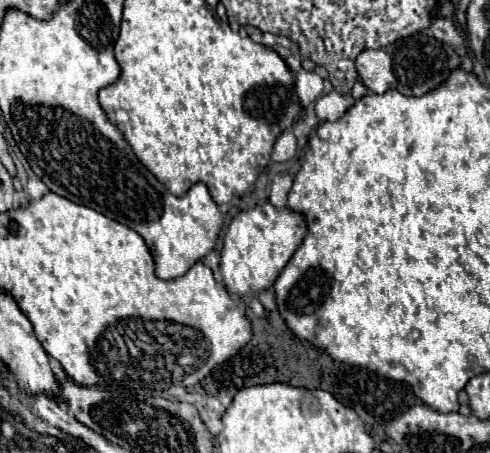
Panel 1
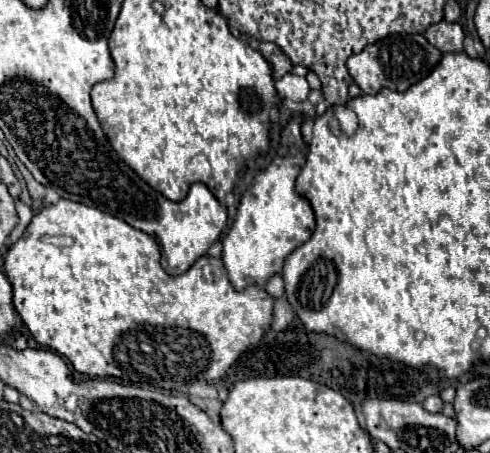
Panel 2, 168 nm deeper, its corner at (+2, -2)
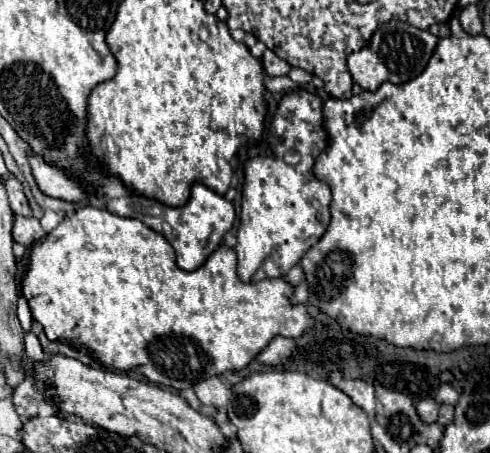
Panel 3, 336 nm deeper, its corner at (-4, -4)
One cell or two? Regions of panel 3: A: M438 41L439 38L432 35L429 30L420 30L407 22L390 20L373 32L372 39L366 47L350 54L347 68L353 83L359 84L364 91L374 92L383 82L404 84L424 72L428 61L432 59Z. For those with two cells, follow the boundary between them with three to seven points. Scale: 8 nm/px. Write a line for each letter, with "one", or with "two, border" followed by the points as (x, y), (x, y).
A: one

